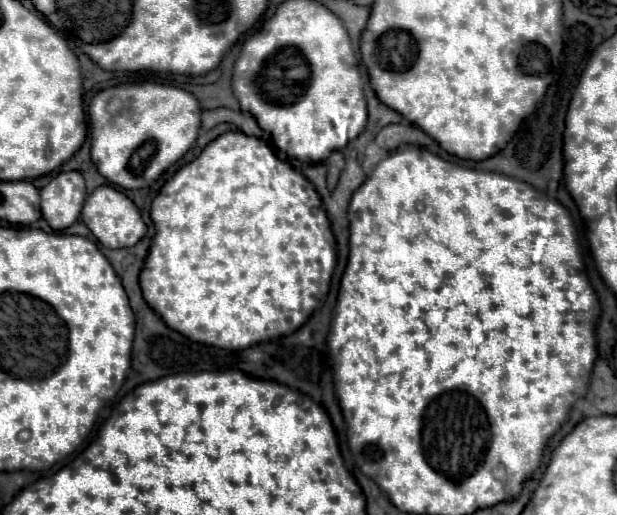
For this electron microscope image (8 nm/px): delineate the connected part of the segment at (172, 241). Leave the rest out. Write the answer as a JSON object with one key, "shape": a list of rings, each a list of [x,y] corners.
{"shape":[[[226,132],[218,136],[202,150],[202,154],[198,156],[198,162],[194,158],[190,164],[180,168],[172,180],[168,180],[162,186],[160,194],[152,202],[150,216],[156,226],[156,236],[152,240],[150,252],[140,272],[142,294],[144,294],[144,300],[150,304],[150,308],[154,308],[162,316],[162,320],[182,336],[194,342],[210,344],[224,350],[244,350],[252,344],[272,340],[282,334],[292,334],[296,328],[300,328],[308,320],[310,314],[312,316],[318,308],[326,306],[329,286],[337,265],[336,236],[331,230],[330,220],[322,208],[322,200],[316,188],[312,186],[312,182],[304,178],[300,172],[296,172],[288,162],[282,162],[264,140],[256,136],[246,136],[242,132]]]}

